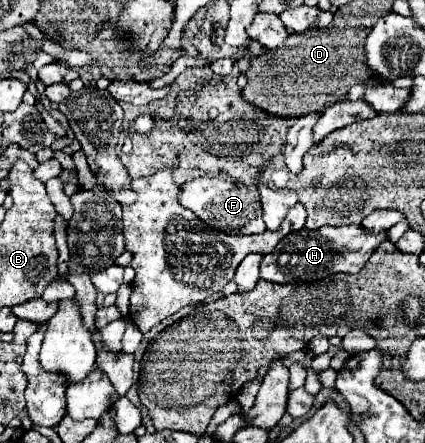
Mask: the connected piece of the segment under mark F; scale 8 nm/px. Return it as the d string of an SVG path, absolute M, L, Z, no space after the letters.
M196 177L180 187L178 201L182 207L190 209L198 219L202 219L206 225L230 233L230 235L254 235L264 233L264 221L262 221L262 205L260 205L260 193L256 185L242 185L232 181L222 181L214 177Z

